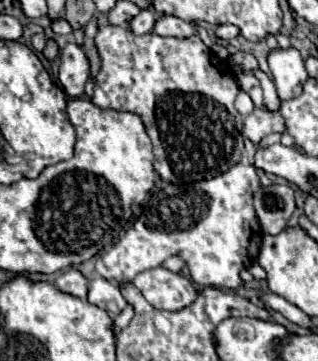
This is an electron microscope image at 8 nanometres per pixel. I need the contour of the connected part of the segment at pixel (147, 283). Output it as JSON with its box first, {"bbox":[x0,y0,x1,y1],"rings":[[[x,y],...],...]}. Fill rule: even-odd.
{"bbox":[132,267,198,311],"rings":[[[164,267],[138,273],[132,285],[144,295],[144,299],[152,307],[164,311],[180,311],[192,305],[198,297],[198,291],[194,289],[190,279],[172,273]]]}

